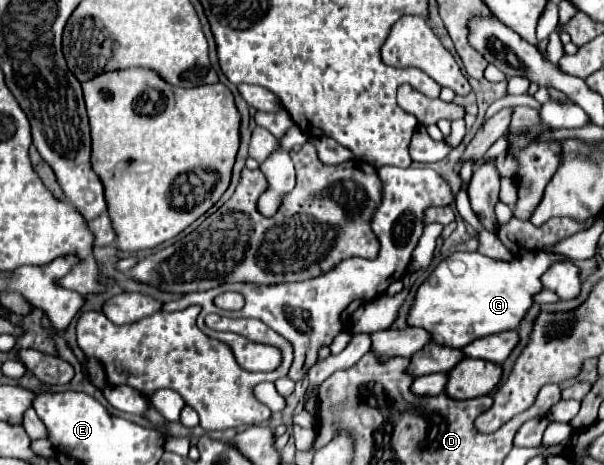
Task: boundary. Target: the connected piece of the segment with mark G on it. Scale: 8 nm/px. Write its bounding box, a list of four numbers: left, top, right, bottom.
[407,250,567,348]

